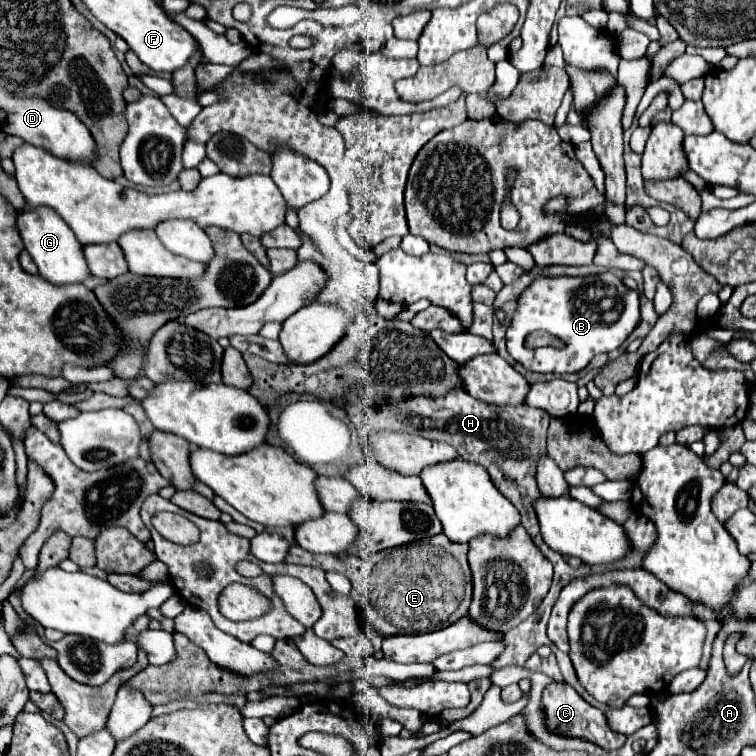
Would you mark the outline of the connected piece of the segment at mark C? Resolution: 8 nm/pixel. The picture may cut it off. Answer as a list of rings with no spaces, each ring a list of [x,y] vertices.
[[[551,683],[543,689],[543,695],[541,695],[541,711],[545,715],[545,727],[555,733],[555,735],[563,735],[563,737],[579,737],[579,739],[585,739],[585,741],[591,741],[607,751],[615,751],[619,749],[623,743],[625,743],[625,735],[621,733],[615,733],[609,729],[607,725],[607,719],[603,715],[603,711],[599,711],[597,707],[589,705],[585,699],[579,697],[579,693],[567,685],[567,683]]]

